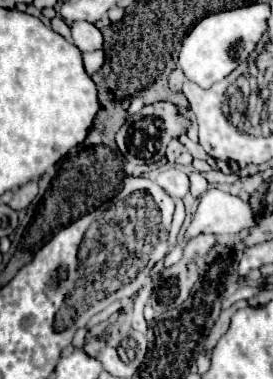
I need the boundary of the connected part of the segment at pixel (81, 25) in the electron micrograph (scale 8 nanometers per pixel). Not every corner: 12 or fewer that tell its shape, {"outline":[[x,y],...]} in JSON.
{"outline":[[93,23],[71,25],[73,43],[81,51],[103,47],[103,35]]}

